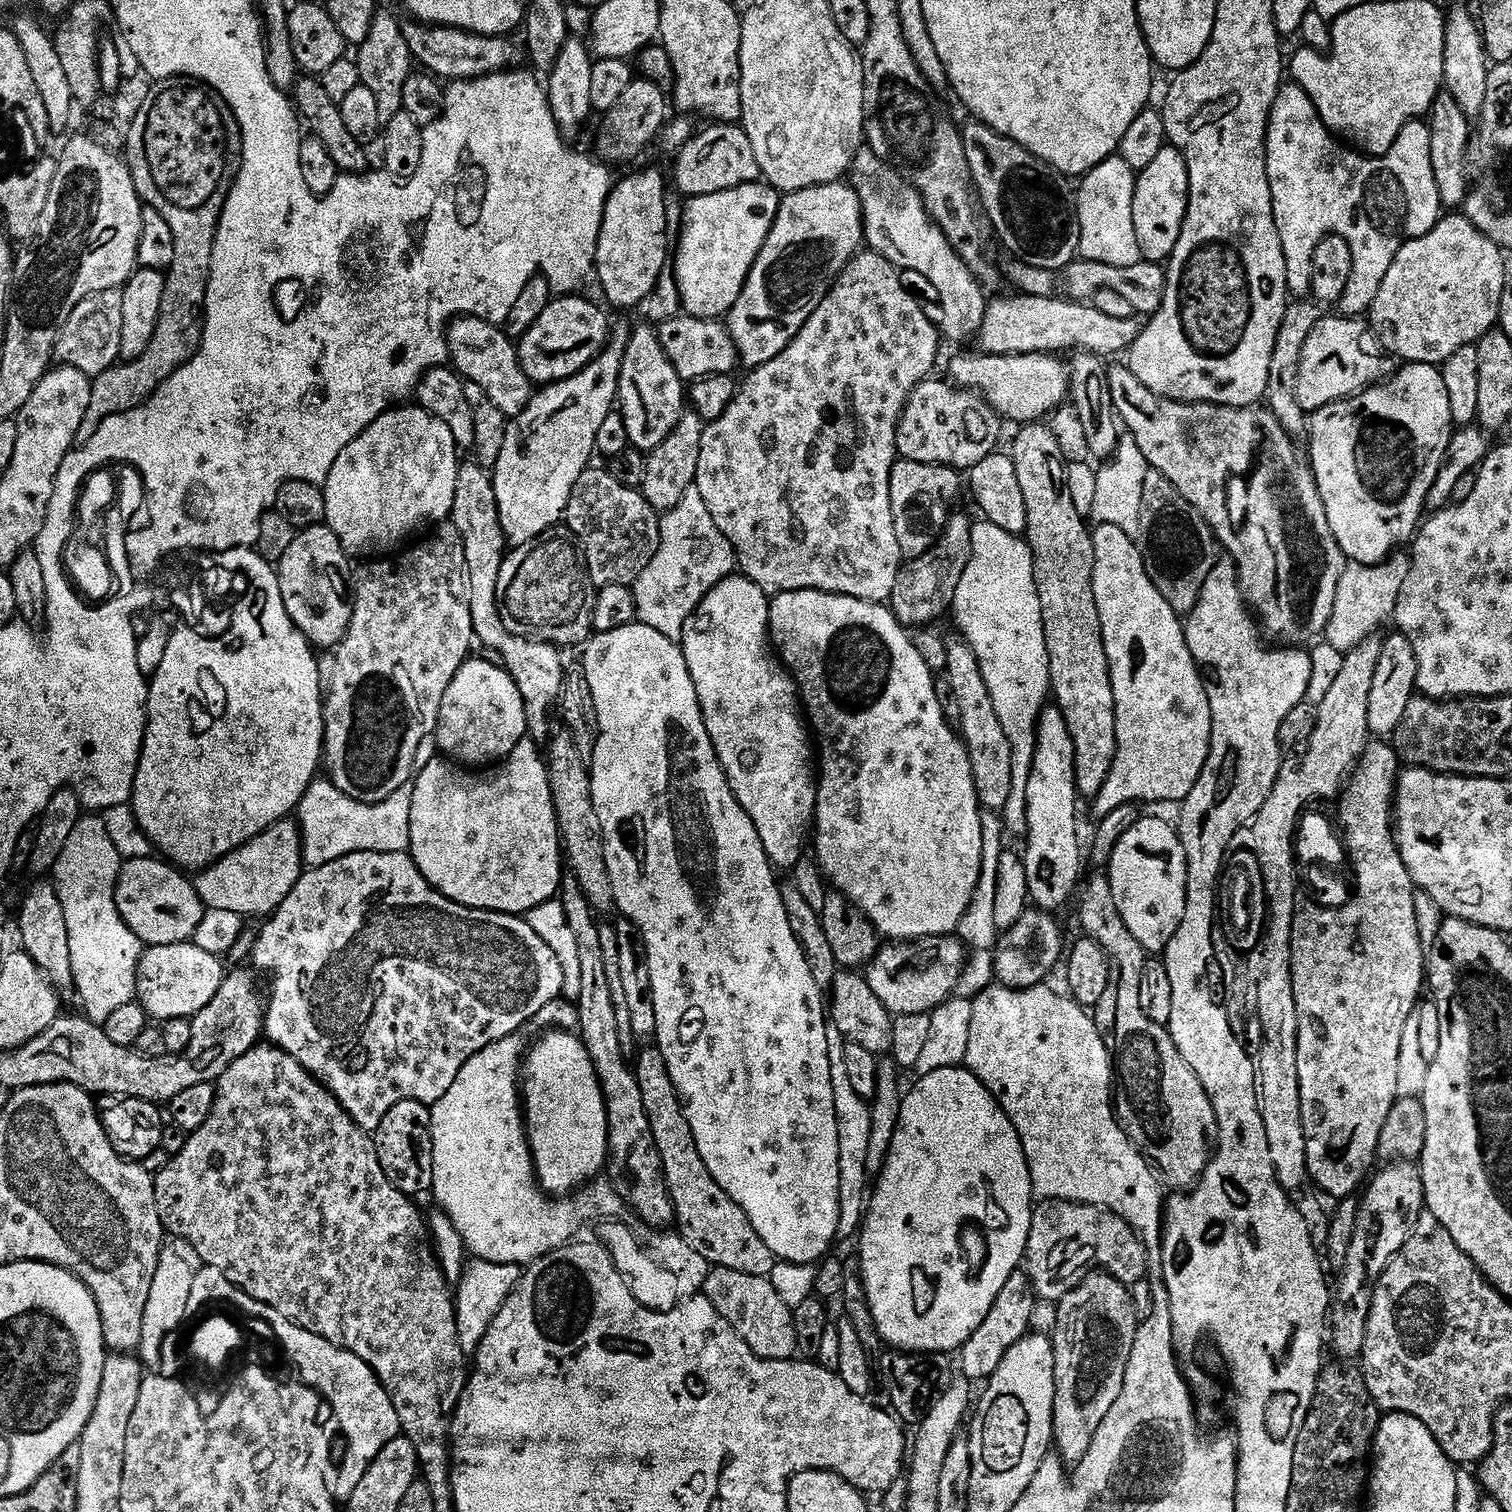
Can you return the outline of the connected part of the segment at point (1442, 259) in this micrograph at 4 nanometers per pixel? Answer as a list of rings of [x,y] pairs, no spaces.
[[[1448,214],[1440,219],[1426,234],[1406,242],[1394,258],[1378,298],[1370,309],[1370,324],[1392,335],[1392,348],[1409,364],[1435,364],[1443,366],[1462,346],[1470,346],[1497,327],[1500,303],[1506,273],[1505,253],[1482,232],[1473,226],[1463,214]]]

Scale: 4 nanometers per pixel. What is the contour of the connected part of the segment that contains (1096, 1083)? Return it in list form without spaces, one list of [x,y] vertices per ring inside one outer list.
[[[993,983],[972,1001],[969,1038],[963,1067],[973,1072],[1014,1122],[1032,1179],[1032,1195],[1040,1200],[1093,1204],[1120,1216],[1148,1249],[1149,1261],[1160,1258],[1166,1196],[1151,1164],[1132,1145],[1114,1111],[1112,1055],[1089,1009],[1072,997],[1055,995],[1044,986],[1006,988]]]

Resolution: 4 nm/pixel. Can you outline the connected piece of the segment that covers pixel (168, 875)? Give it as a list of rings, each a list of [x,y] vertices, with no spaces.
[[[147,856],[123,861],[116,886],[117,910],[124,919],[124,924],[130,926],[130,930],[134,930],[134,934],[145,946],[174,946],[189,943],[198,930],[199,923],[202,922],[206,911],[204,903],[196,893],[195,883],[191,879],[187,880],[184,877],[187,875],[179,867],[163,859],[160,859],[161,861],[156,859]]]

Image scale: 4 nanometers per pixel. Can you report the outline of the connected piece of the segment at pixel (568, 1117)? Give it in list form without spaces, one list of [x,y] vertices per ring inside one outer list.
[[[548,1030],[536,1045],[527,1049],[522,1061],[522,1111],[524,1123],[528,1134],[528,1149],[532,1151],[532,1165],[536,1167],[536,1179],[540,1181],[540,1187],[552,1198],[564,1198],[585,1187],[589,1182],[596,1180],[605,1171],[608,1162],[608,1119],[606,1118],[606,1106],[604,1095],[598,1082],[598,1074],[594,1070],[594,1062],[590,1062],[590,1054],[586,1046],[580,1041],[579,1035],[568,1030]]]

